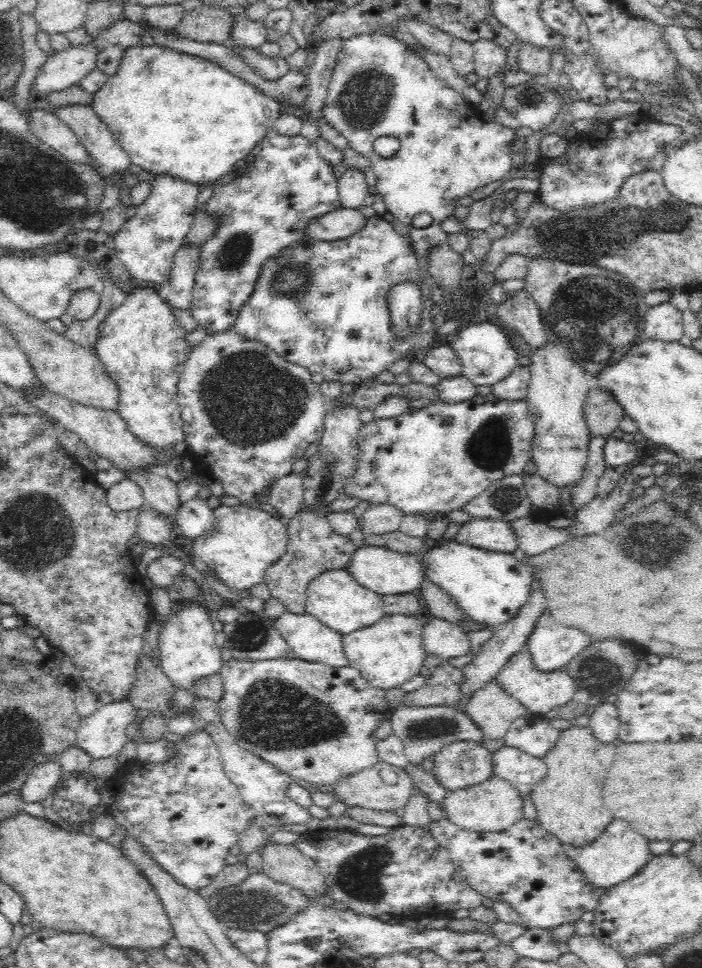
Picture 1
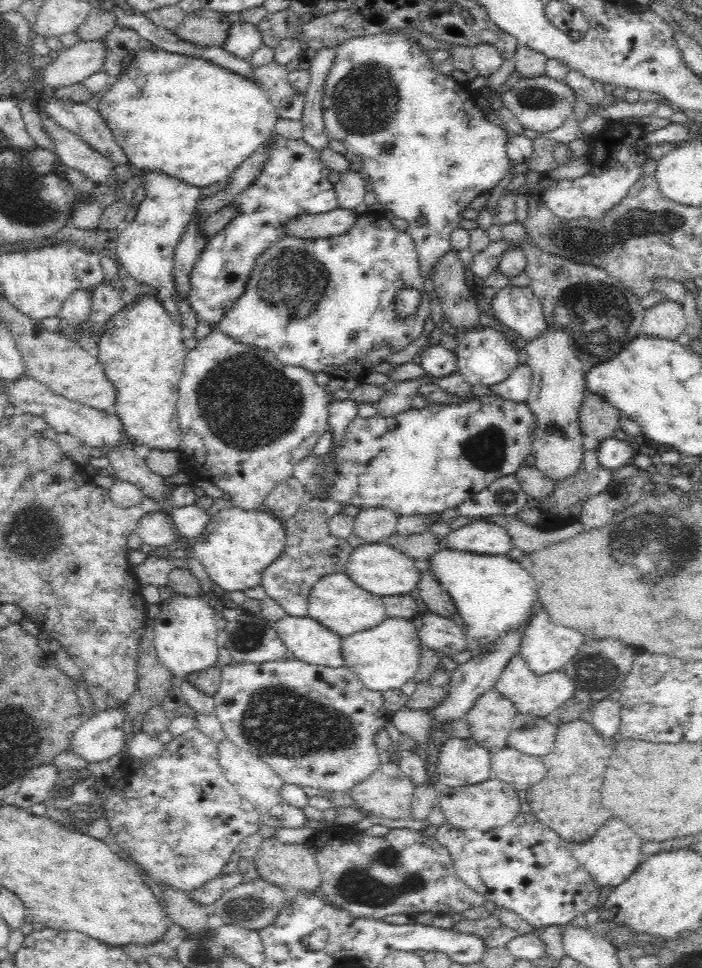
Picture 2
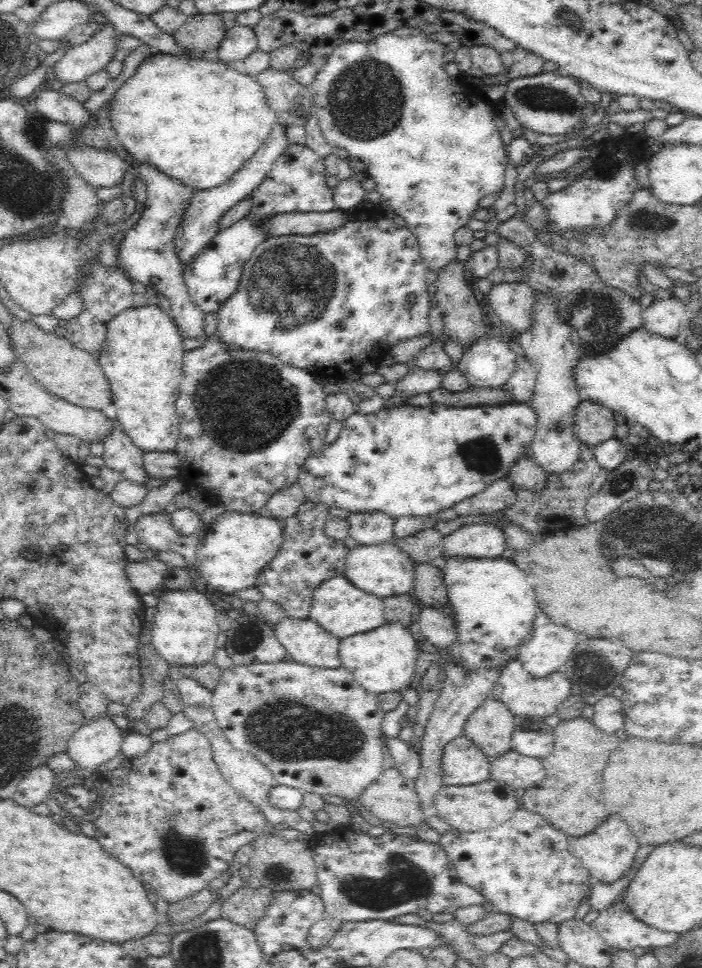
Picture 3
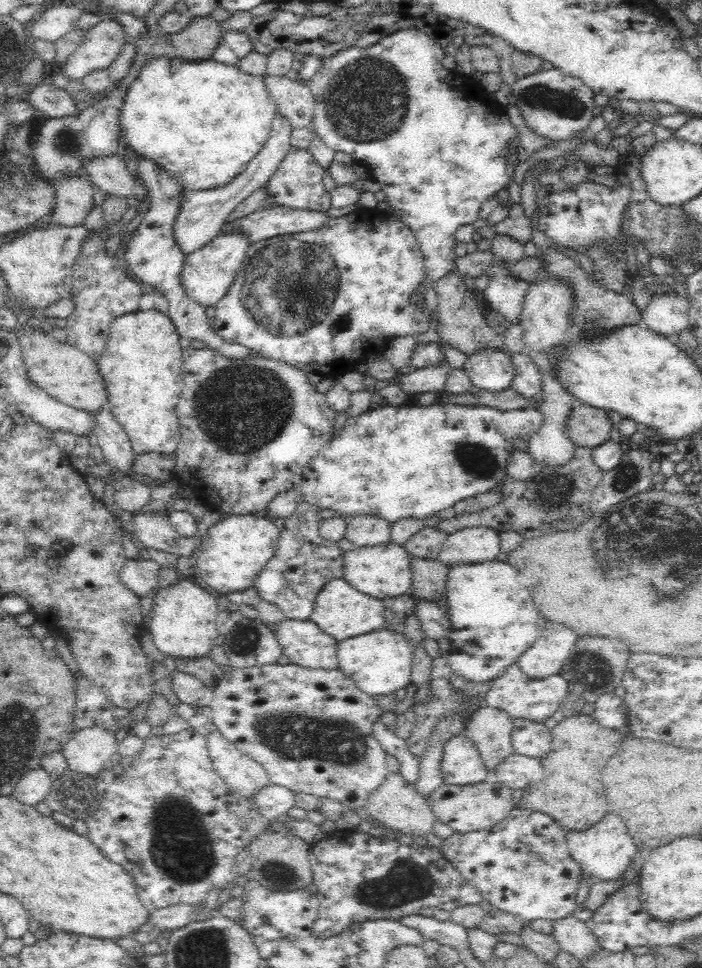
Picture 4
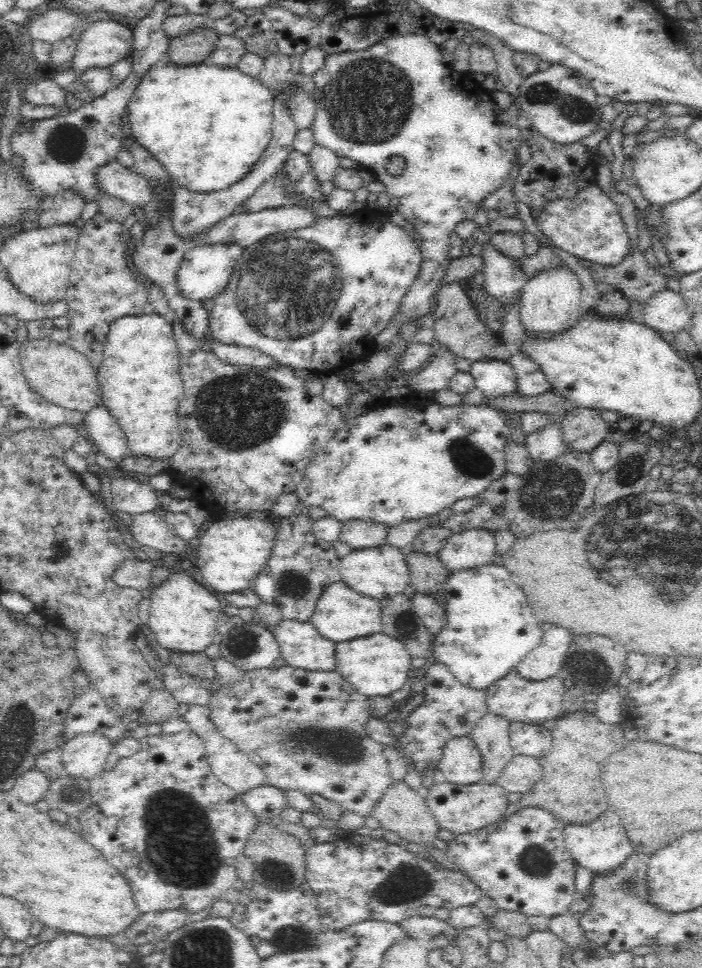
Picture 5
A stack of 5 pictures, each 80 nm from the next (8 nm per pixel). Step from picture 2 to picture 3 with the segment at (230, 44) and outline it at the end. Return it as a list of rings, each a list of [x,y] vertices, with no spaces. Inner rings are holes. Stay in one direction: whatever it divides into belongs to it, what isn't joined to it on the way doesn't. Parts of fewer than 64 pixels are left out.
[[[228,25],[225,38],[217,49],[214,59],[229,65],[238,65],[257,50],[257,39],[251,27]]]

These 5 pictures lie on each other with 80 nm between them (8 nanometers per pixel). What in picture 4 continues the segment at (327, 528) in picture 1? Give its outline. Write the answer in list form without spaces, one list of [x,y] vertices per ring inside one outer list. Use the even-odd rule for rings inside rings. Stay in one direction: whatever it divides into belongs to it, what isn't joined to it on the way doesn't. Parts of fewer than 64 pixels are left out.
[[[303,501],[293,514],[279,523],[281,529],[277,548],[253,586],[260,600],[275,603],[286,619],[308,621],[324,585],[343,578],[342,552],[335,543],[318,534],[321,522],[318,510],[317,506]]]

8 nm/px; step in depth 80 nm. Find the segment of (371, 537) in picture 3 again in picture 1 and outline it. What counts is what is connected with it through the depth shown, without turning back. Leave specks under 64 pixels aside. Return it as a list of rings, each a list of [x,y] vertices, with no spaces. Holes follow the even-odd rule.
[[[391,504],[369,505],[359,519],[359,526],[366,536],[383,535],[399,531],[403,512]]]

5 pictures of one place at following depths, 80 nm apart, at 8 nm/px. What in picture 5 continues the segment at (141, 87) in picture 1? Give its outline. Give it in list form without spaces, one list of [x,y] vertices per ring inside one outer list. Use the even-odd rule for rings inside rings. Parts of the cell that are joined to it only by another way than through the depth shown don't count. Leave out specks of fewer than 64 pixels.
[[[164,61],[148,69],[148,72],[137,84],[136,90],[129,100],[127,111],[128,120],[130,120],[131,136],[134,140],[143,146],[160,164],[166,169],[166,173],[176,181],[181,188],[186,188],[190,192],[210,194],[210,192],[220,192],[232,188],[234,184],[240,182],[254,166],[254,163],[263,155],[268,144],[272,140],[273,129],[273,98],[274,91],[262,84],[259,77],[252,77],[242,73],[239,69],[233,67],[218,67],[209,62],[197,65],[174,65]]]

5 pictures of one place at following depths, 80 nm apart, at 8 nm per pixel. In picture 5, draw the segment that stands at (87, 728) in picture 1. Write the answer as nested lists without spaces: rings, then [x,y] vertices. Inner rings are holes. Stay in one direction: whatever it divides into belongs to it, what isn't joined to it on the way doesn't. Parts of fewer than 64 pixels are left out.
[[[100,733],[81,734],[66,741],[60,751],[63,775],[88,781],[104,770],[113,744]]]

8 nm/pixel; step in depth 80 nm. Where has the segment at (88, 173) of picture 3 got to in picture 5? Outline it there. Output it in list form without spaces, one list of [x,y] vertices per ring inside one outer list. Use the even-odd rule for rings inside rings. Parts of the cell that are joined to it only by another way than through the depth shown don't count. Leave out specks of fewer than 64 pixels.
[[[116,160],[100,167],[97,179],[101,182],[104,193],[122,199],[133,207],[144,208],[153,199],[154,188],[149,180]]]

